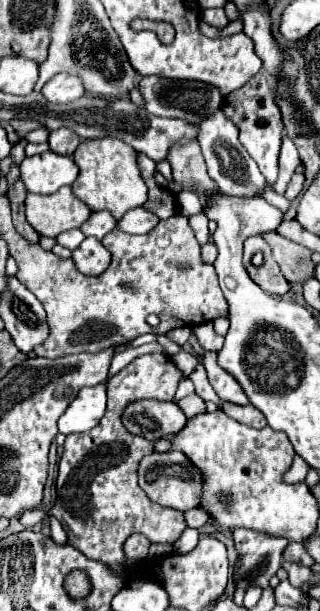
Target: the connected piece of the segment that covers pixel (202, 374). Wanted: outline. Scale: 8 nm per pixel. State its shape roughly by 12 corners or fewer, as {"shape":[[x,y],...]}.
{"shape":[[203,365],[196,366],[189,379],[195,393],[221,409],[220,399],[211,387]]}

